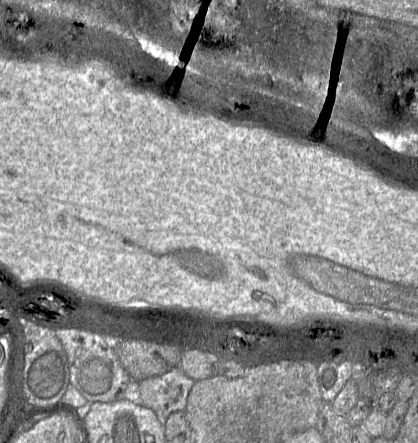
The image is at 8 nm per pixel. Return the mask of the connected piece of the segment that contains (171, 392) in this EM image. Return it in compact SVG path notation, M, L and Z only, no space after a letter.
M175 367L159 376L137 383L137 401L151 409L161 424L170 414L185 411L190 390L195 381Z

